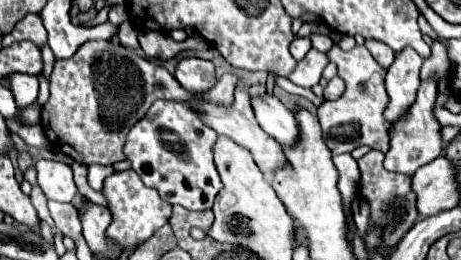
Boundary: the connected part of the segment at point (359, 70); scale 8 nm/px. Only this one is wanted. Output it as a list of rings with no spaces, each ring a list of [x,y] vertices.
[[[337,44],[327,52],[329,60],[337,64],[339,76],[345,80],[347,90],[337,102],[325,102],[319,106],[317,116],[323,128],[325,144],[333,154],[345,154],[355,150],[357,146],[369,146],[381,152],[389,150],[389,130],[395,122],[385,120],[383,112],[389,104],[389,96],[385,90],[385,68],[377,64],[377,60],[369,54],[365,46],[355,46],[349,52],[343,52]]]

